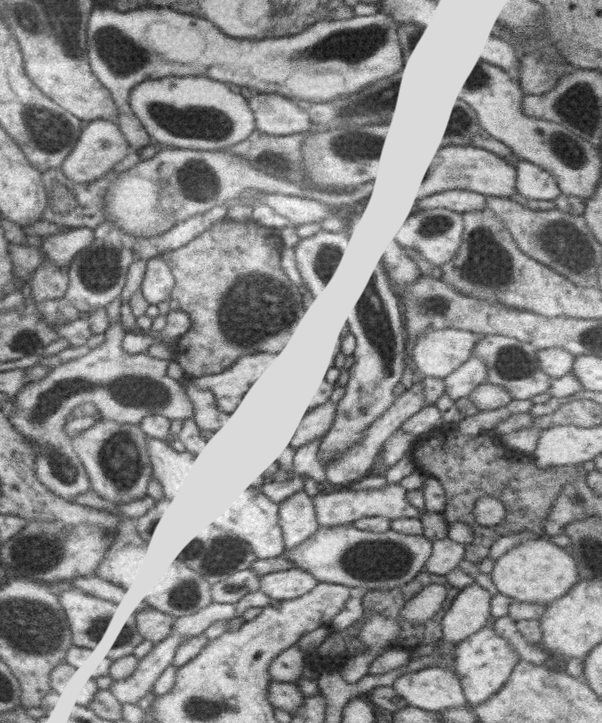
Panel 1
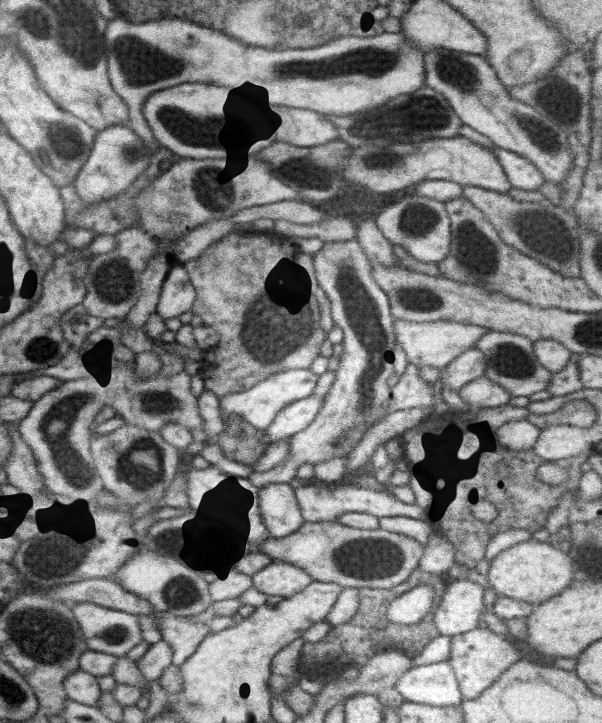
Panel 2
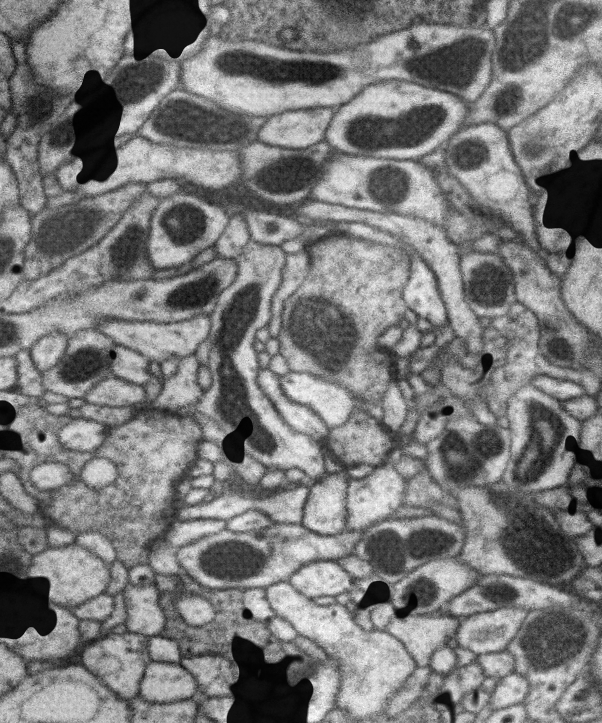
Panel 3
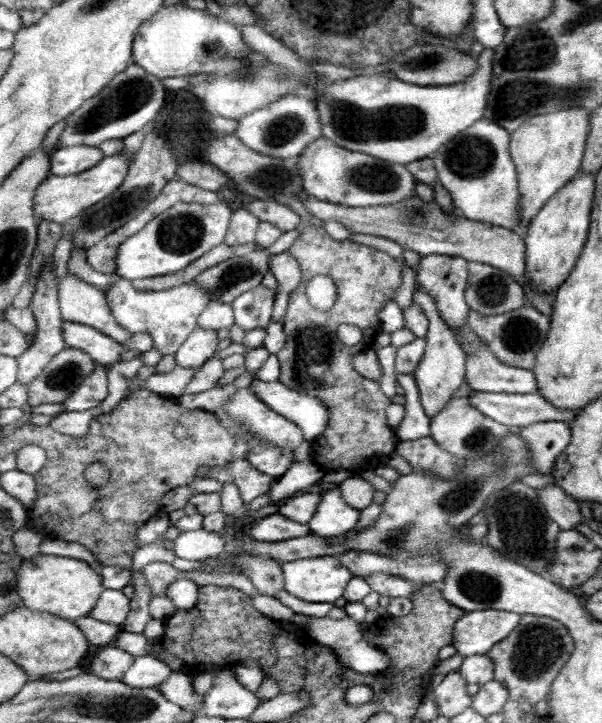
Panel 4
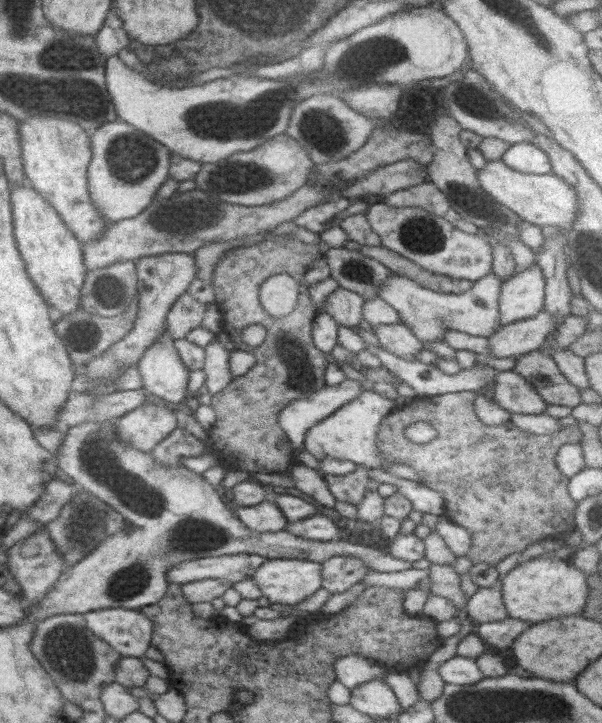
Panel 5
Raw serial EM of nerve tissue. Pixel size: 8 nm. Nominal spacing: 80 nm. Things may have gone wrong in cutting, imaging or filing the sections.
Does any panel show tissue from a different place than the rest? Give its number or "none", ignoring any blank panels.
none

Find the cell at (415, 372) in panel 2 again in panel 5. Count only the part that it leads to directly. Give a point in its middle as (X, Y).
(397, 339)

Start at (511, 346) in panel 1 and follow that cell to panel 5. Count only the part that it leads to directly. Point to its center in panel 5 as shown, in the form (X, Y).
(539, 370)

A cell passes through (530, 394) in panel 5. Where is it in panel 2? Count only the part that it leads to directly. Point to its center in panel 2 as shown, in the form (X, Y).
(480, 393)

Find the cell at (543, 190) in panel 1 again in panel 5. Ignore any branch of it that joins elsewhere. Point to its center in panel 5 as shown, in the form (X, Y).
(527, 159)

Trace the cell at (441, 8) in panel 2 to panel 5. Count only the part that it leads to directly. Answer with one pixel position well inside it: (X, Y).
(206, 123)

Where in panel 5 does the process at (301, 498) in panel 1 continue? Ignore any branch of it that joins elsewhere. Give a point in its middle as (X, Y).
(266, 518)

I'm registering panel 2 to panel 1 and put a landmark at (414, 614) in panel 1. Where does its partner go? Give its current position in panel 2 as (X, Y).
(408, 611)

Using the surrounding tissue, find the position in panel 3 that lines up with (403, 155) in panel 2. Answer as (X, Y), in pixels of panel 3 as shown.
(198, 155)

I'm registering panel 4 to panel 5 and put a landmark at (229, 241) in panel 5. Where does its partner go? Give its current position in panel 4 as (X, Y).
(372, 241)

